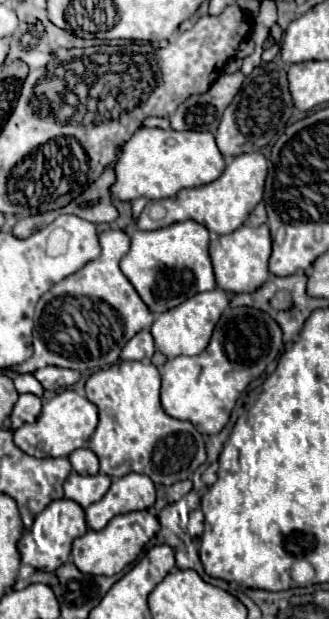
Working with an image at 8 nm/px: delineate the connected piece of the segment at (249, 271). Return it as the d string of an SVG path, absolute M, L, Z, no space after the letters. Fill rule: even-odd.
M240 226L232 234L224 236L212 236L210 242L210 258L216 274L216 284L218 288L226 292L256 292L268 278L268 258L270 258L270 232L268 226Z

